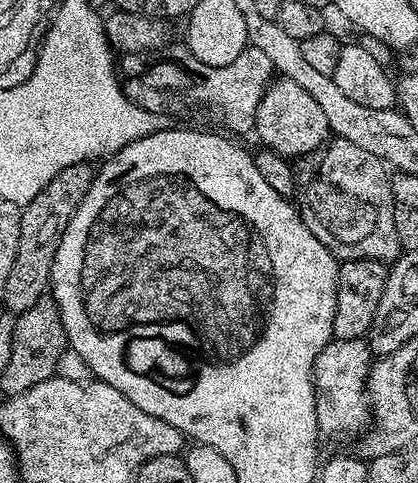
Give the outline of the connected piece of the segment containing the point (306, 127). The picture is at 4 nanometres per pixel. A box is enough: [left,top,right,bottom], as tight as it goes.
[253,78,331,158]

